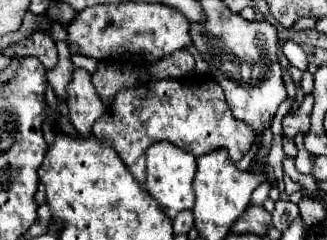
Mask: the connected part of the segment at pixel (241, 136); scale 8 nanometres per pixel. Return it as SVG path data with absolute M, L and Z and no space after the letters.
M210 74L195 75L192 80L164 78L132 90L122 90L94 122L92 132L114 146L126 168L140 184L146 182L144 152L154 142L168 140L194 156L226 148L234 162L242 160L252 146L252 130L248 130L244 122L236 122L236 118L232 118L232 112L224 102L224 92Z

